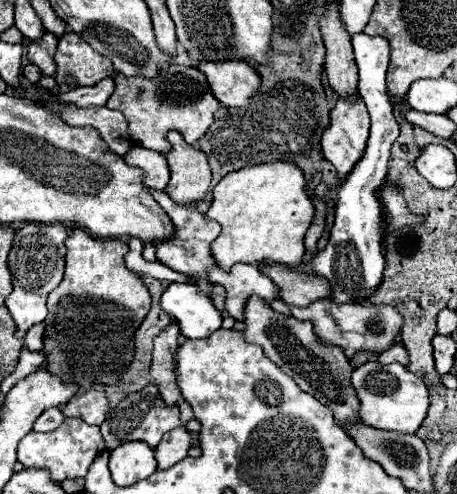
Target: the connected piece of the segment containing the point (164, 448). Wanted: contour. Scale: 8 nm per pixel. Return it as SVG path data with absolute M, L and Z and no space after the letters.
M176 427L154 449L154 457L158 463L158 469L168 469L182 461L190 449L190 433L184 427Z

